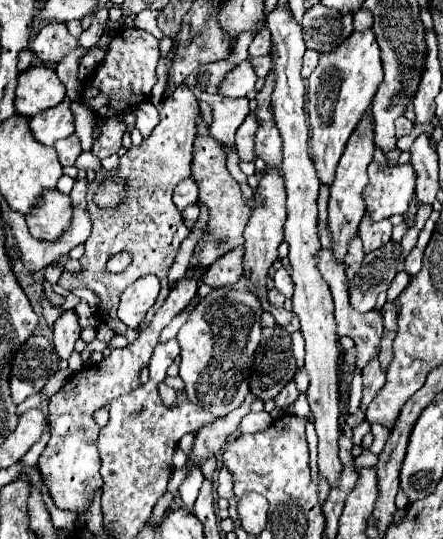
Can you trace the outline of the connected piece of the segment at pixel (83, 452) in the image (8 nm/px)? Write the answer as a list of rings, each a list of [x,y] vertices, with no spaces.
[[[195,265],[191,267],[191,277],[183,277],[175,283],[171,289],[167,301],[163,307],[155,313],[153,321],[147,329],[143,329],[137,337],[137,341],[129,343],[125,349],[115,349],[109,357],[105,357],[101,363],[93,365],[91,369],[81,369],[73,379],[57,391],[49,401],[49,431],[51,439],[45,447],[45,451],[39,457],[39,469],[45,479],[45,485],[49,487],[49,493],[59,509],[81,513],[89,507],[95,489],[103,485],[101,473],[99,473],[99,425],[95,423],[93,415],[97,409],[109,405],[113,399],[133,393],[135,387],[139,387],[139,373],[143,367],[147,367],[145,361],[149,361],[155,345],[159,343],[161,331],[171,323],[171,319],[181,313],[197,295],[199,281],[203,277],[203,267]]]

